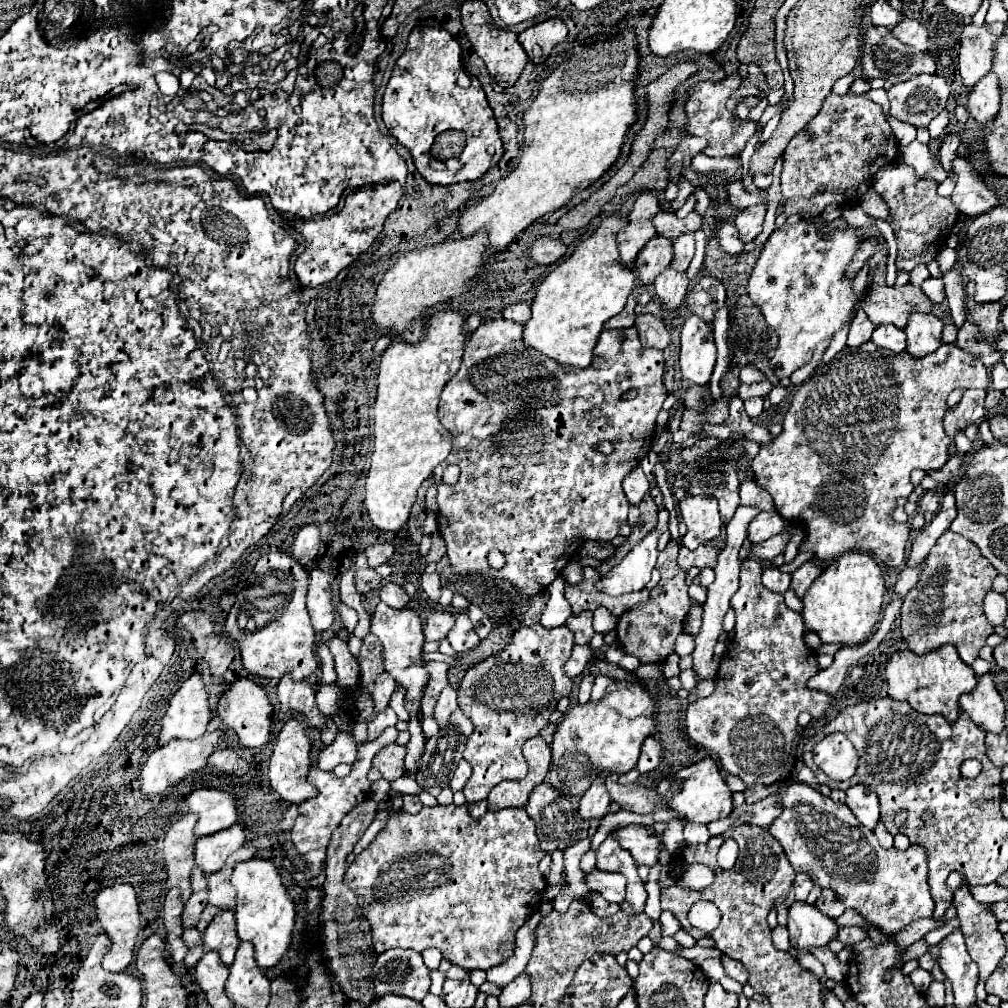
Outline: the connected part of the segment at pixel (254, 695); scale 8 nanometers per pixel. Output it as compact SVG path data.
M245 677L231 683L231 687L223 693L217 705L217 715L221 717L225 727L237 733L241 747L261 747L263 743L267 743L269 727L271 727L271 713L273 713L273 705L269 703L265 689Z

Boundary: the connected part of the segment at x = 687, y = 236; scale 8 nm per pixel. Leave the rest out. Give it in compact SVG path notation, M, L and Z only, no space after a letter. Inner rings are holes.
M681 233L675 241L673 241L673 249L675 249L675 259L673 259L673 269L679 271L687 271L693 253L695 253L695 233Z

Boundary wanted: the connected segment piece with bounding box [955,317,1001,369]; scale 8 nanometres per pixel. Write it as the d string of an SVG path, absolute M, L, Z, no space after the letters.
M969 317L957 329L957 341L955 341L955 345L959 349L971 353L971 355L977 355L987 369L991 369L1001 359L1001 353L995 347L991 347L987 341L983 341L983 335L979 333L979 329Z

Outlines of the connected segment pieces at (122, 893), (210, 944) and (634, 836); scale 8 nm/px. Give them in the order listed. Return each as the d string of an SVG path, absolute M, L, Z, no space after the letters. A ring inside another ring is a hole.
M131 885L109 887L109 893L97 893L97 897L95 897L95 909L97 909L97 921L101 923L105 935L111 939L111 947L103 955L103 969L111 971L111 973L121 973L133 961L135 937L137 937L137 931L139 931L137 895L135 895L135 891L133 891Z
M221 911L203 931L203 949L217 951L221 963L229 967L237 947L239 937L235 937L235 919L231 917L231 911Z
M645 825L619 827L615 831L615 837L617 837L619 845L623 845L623 849L627 849L633 855L635 865L653 867L659 861L663 841L661 841L661 837L657 833L649 835Z

